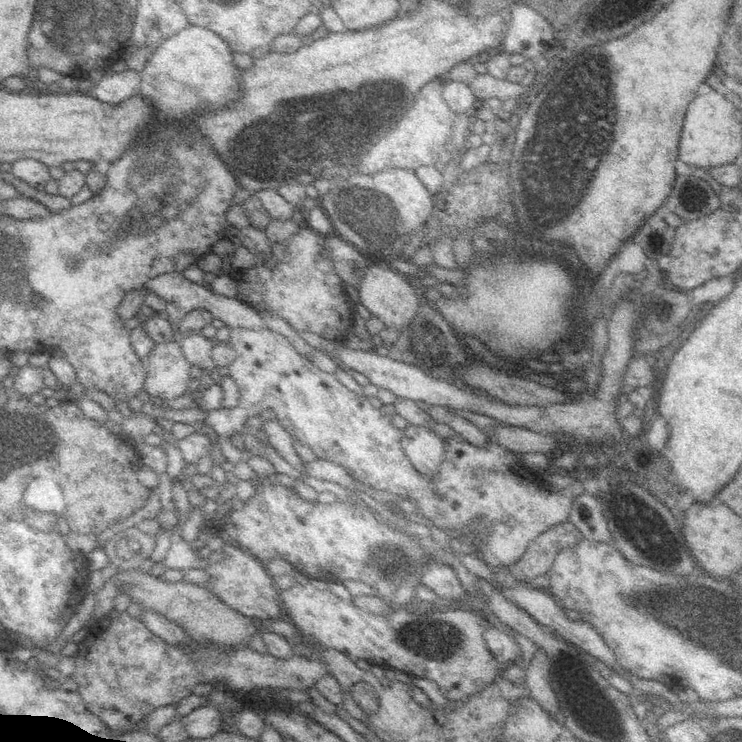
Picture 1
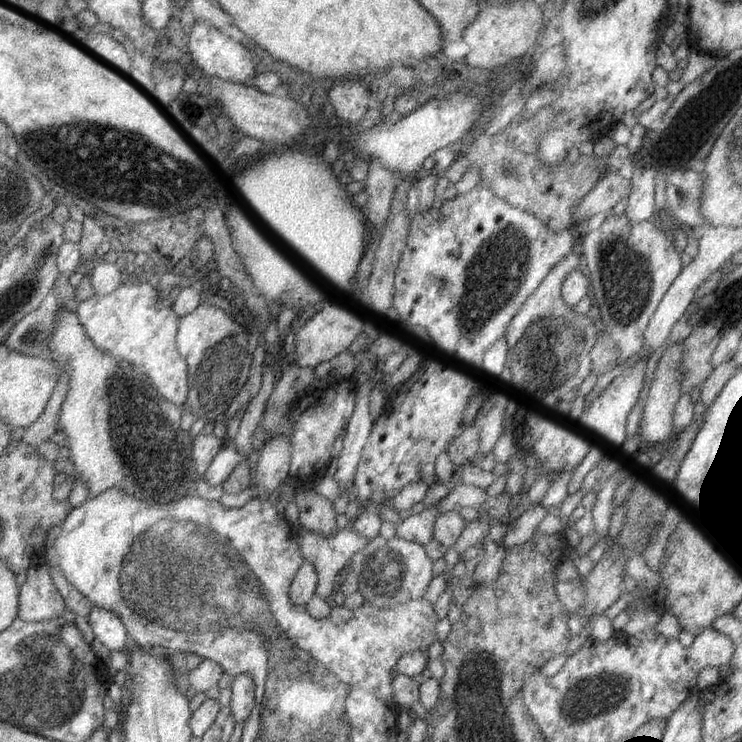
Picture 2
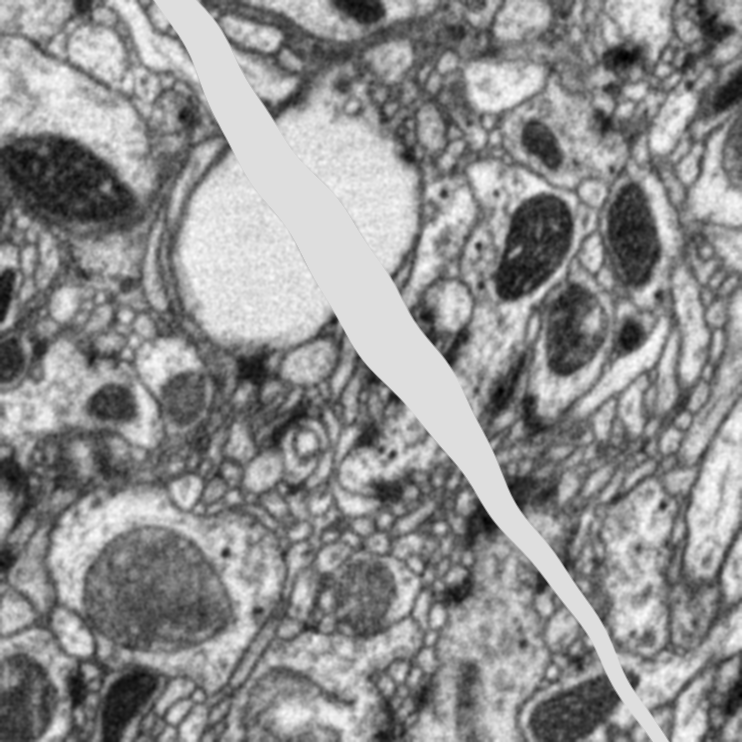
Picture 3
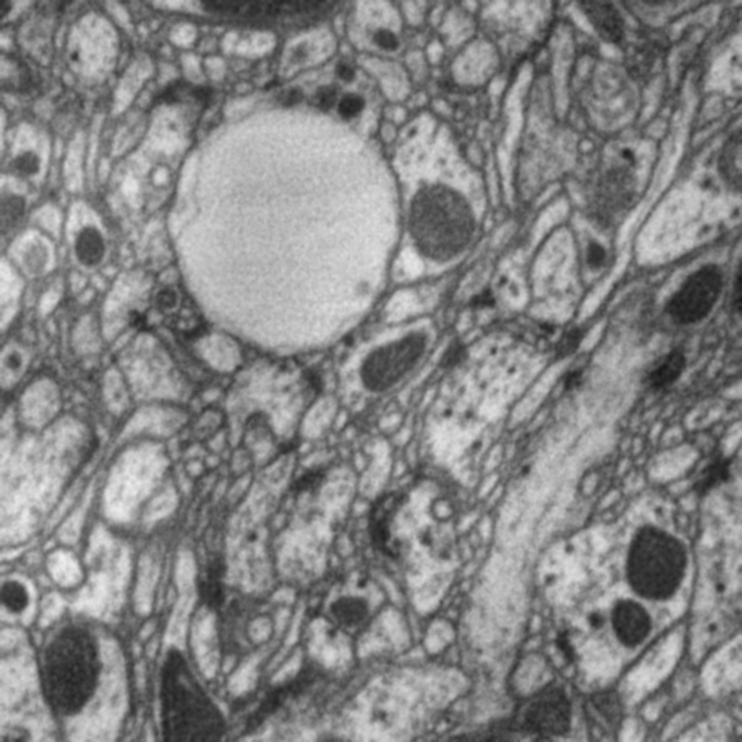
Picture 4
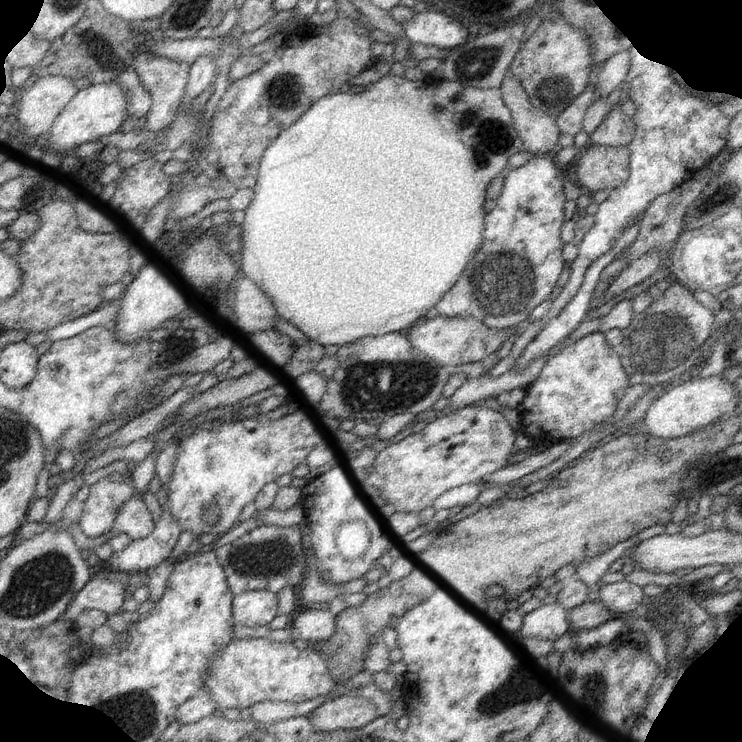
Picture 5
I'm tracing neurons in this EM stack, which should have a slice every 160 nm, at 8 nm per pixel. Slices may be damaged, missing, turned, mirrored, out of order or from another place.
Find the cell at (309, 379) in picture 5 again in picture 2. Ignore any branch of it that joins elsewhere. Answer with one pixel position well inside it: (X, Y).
(273, 468)

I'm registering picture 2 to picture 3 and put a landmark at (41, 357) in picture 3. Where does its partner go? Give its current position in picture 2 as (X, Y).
(81, 324)

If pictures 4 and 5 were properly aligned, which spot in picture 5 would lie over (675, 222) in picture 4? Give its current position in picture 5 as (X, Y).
(701, 405)

